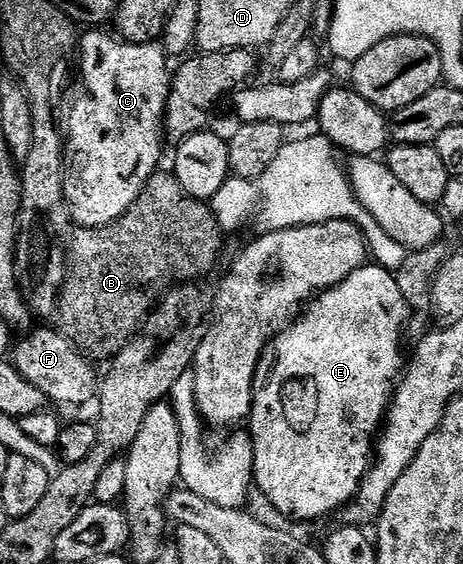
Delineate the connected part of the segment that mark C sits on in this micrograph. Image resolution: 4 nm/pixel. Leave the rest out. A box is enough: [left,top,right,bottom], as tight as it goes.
[64,29,172,227]

